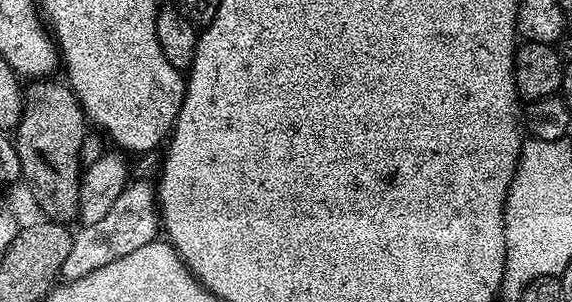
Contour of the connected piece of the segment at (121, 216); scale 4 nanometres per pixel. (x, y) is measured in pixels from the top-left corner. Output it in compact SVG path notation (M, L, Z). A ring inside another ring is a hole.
M146 180L127 183L107 216L100 218L100 222L82 224L79 229L74 232L72 250L62 267L61 279L66 282L84 278L97 268L116 262L116 258L124 258L124 254L132 254L132 250L140 250L140 246L159 239L160 213L156 207L155 185Z

